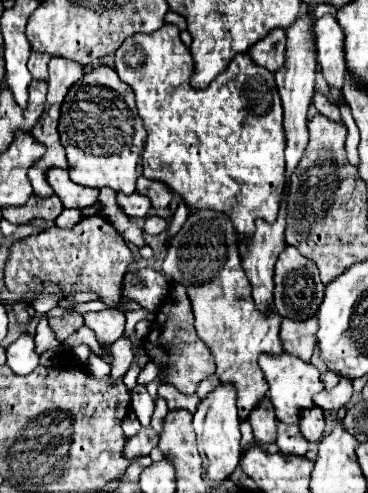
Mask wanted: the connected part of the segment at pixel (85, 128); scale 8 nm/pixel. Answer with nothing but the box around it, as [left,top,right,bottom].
[59,66,147,194]

